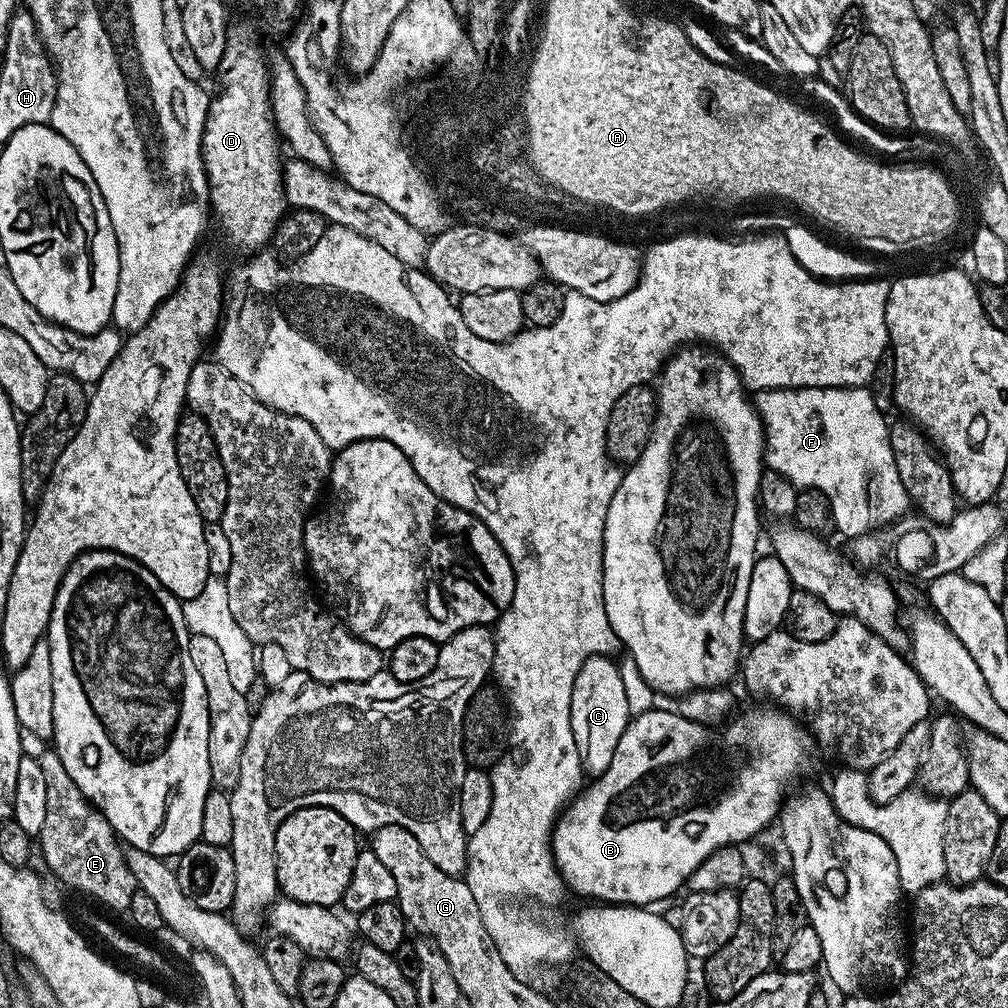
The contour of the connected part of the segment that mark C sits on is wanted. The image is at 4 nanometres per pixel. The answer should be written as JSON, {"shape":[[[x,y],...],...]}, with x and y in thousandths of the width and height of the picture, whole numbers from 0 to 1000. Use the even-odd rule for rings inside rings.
{"shape":[[[603,649],[583,653],[577,665],[573,665],[573,673],[569,673],[569,685],[565,688],[565,720],[569,724],[569,736],[579,755],[580,767],[587,772],[594,771],[605,760],[609,744],[613,744],[613,736],[625,713],[615,659],[607,654]]]}

